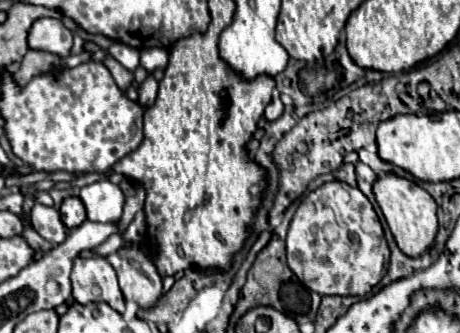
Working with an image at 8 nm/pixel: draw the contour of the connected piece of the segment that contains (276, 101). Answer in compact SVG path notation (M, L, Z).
M278 92L272 96L272 102L266 106L266 112L264 112L264 116L266 116L266 120L276 120L276 118L280 118L282 116L282 112L284 112L284 104L282 104L282 100L280 100L280 96L278 96Z

